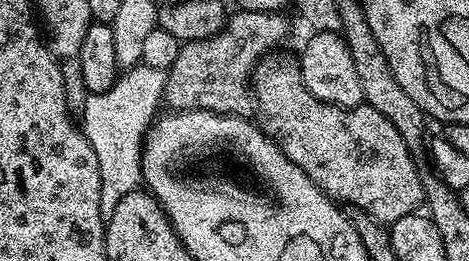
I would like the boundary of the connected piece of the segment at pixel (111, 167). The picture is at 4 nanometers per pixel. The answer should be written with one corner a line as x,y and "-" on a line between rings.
137,64
125,69
109,90
101,94
89,94
88,99
84,101
82,129
84,139
94,148
94,156
98,156
98,168
102,176
102,204
100,206
105,212
111,212
118,204
118,200
122,200
122,196
126,196
141,185
144,140
157,117
158,111
156,109
162,106
165,77
166,74
163,70

